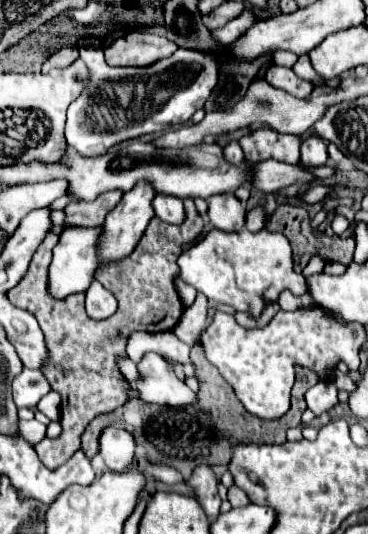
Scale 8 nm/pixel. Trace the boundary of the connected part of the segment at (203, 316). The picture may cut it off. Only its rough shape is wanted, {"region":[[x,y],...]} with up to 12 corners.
{"region":[[197,292],[173,330],[191,348],[207,328],[207,298]]}

